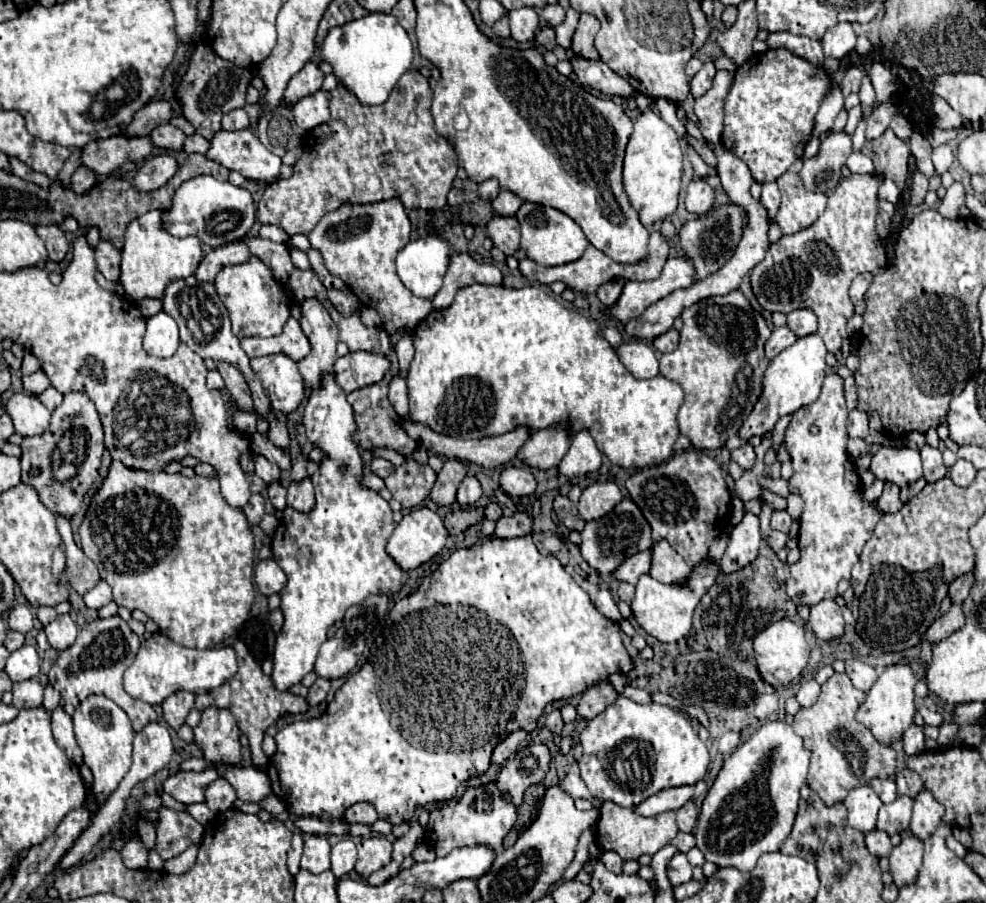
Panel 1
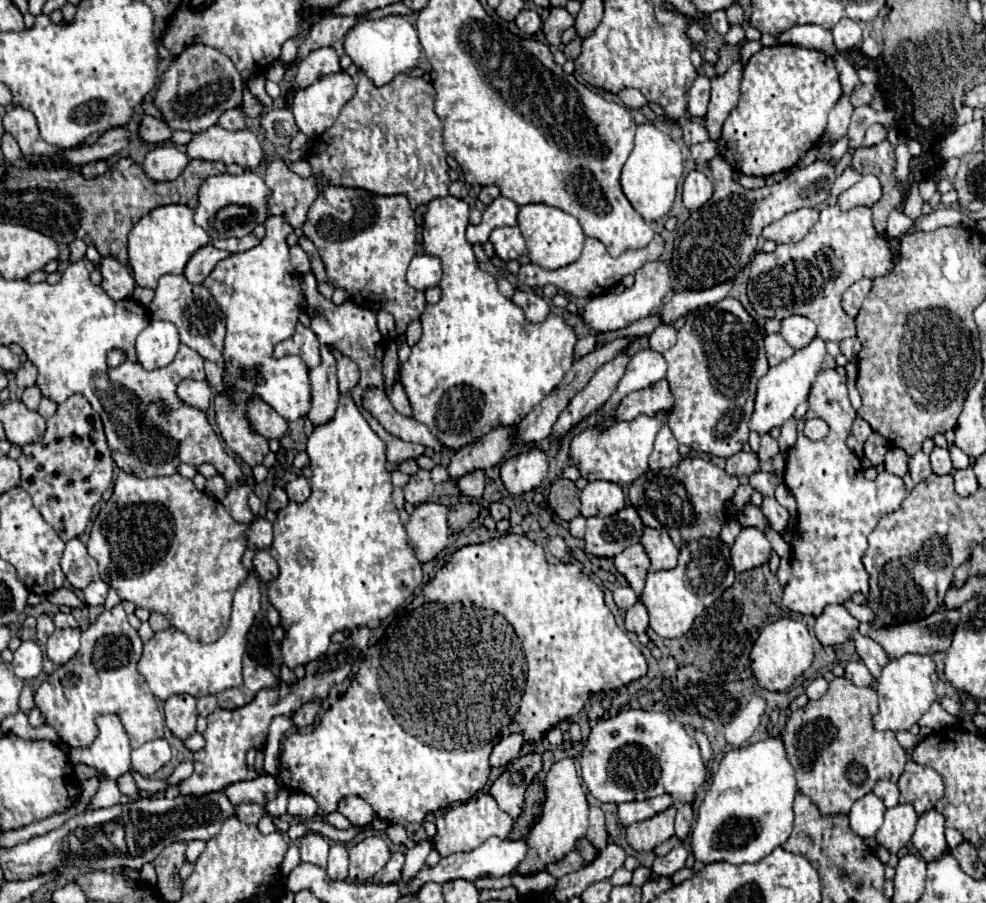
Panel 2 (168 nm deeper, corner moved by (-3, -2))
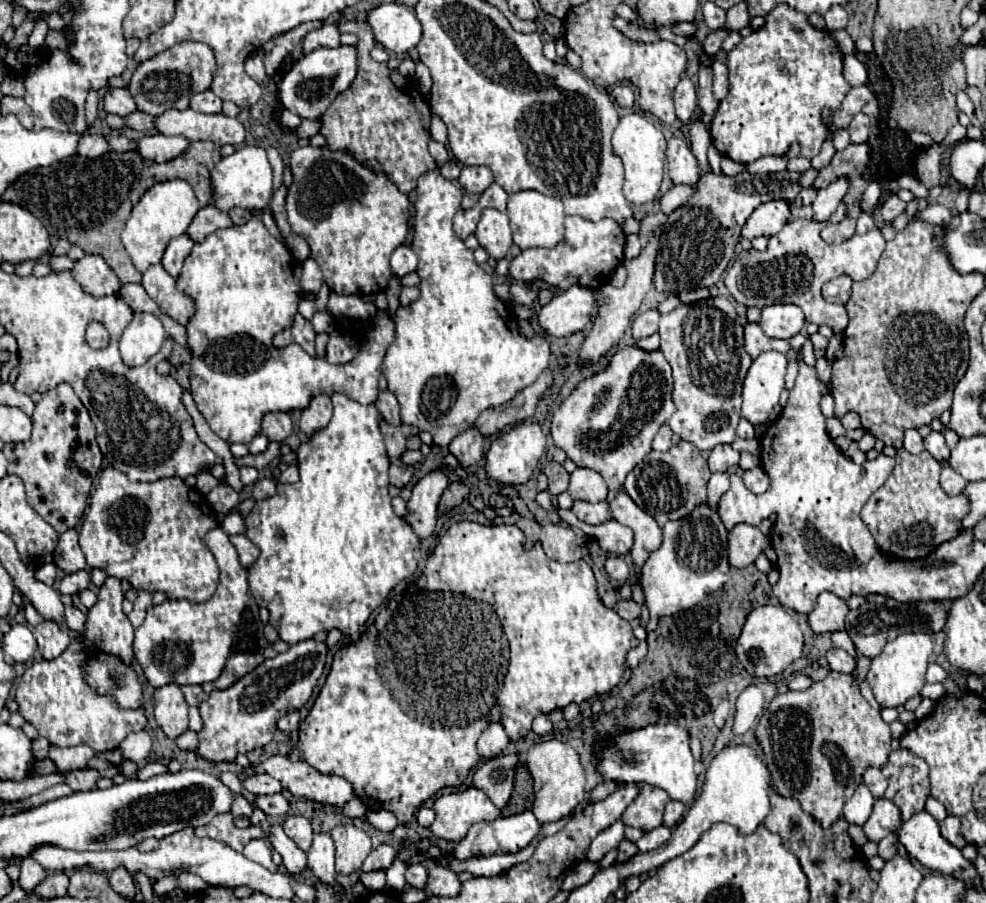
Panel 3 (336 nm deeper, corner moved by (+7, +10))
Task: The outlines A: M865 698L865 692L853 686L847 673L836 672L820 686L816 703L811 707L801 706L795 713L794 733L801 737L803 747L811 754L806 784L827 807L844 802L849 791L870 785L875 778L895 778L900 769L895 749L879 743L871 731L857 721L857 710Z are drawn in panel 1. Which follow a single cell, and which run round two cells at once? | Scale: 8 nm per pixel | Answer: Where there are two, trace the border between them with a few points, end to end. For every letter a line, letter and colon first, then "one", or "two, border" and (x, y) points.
A: one

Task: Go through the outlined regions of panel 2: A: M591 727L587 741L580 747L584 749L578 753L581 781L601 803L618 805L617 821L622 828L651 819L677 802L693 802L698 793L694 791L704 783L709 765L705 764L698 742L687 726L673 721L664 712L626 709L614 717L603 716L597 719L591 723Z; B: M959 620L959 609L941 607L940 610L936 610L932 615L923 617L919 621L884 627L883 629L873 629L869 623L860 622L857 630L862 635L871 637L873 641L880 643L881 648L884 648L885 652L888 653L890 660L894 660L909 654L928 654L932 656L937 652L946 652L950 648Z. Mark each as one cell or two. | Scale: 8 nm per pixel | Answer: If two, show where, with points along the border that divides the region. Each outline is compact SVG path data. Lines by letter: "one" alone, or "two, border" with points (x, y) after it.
A: two, border (677, 801), (667, 793), (663, 793), (641, 800), (622, 802), (618, 805)
B: one

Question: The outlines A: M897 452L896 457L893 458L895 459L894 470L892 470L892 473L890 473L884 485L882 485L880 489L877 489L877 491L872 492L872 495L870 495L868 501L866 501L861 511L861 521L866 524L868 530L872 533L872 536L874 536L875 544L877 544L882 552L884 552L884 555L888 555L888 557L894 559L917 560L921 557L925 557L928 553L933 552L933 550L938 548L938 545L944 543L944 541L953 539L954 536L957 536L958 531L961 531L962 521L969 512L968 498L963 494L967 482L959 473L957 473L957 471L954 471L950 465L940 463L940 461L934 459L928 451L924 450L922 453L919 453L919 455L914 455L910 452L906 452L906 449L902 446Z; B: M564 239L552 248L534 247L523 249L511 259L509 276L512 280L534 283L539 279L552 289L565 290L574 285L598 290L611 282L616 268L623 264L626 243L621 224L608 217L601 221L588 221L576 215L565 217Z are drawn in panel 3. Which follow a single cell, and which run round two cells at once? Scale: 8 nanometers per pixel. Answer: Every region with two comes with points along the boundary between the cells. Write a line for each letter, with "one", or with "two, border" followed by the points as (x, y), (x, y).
A: two, border (943, 464), (938, 477), (939, 485), (951, 496), (962, 494)
B: one

